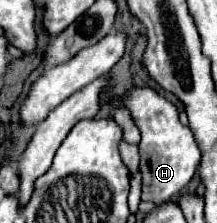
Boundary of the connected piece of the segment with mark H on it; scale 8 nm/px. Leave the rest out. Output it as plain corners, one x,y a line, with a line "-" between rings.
147,85
131,87
123,93
123,97
107,99
107,105
131,111
133,121
141,131
141,145
139,145
139,155
141,155
139,171
143,175
141,201
163,203
173,195
181,193
181,189
185,189
193,179
193,175
197,173
201,151
191,129
179,121
177,107

